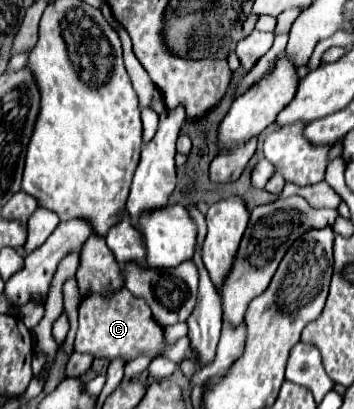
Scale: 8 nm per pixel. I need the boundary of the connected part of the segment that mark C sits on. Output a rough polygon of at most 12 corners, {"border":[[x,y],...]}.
{"border":[[128,290],[80,304],[78,350],[132,360],[184,360],[188,338],[166,348],[164,328]]}

